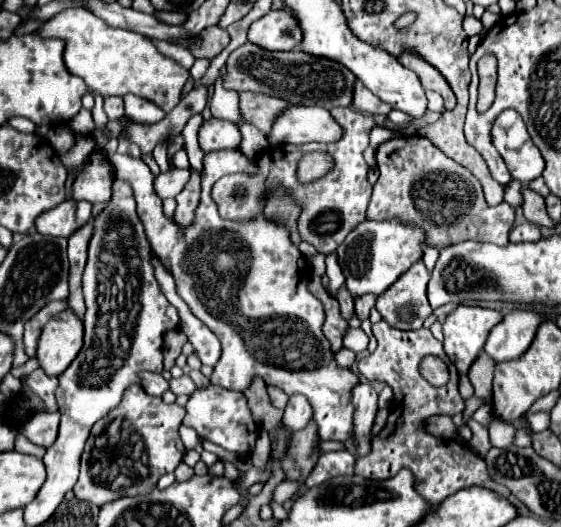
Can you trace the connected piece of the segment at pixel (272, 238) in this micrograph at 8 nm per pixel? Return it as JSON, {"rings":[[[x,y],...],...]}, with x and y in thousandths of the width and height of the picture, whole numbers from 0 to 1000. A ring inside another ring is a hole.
{"rings":[[[392,285],[392,288],[367,292],[364,338],[360,338],[360,380],[349,398],[349,417],[332,436],[321,436],[307,417],[292,410],[289,380],[282,376],[273,353],[275,334],[253,302],[207,288],[196,300],[196,307],[207,323],[207,334],[232,345],[246,383],[246,406],[257,425],[264,459],[271,463],[275,482],[289,490],[292,505],[303,501],[303,516],[310,520],[321,565],[339,581],[342,596],[353,607],[360,607],[396,649],[396,679],[385,691],[381,710],[374,717],[378,729],[389,729],[406,740],[435,744],[446,732],[453,713],[467,713],[474,729],[488,729],[503,736],[513,751],[542,748],[553,759],[560,774],[560,797],[567,805],[570,835],[606,835],[606,839],[624,835],[627,786],[631,786],[624,744],[638,729],[638,713],[627,702],[602,698],[592,679],[595,668],[588,664],[588,653],[574,634],[574,611],[578,611],[574,577],[545,546],[549,501],[542,486],[531,478],[528,467],[520,467],[513,452],[513,436],[503,425],[474,417],[471,406],[435,425],[403,421],[389,410],[389,391],[374,372],[381,345],[392,342],[399,330],[417,330],[417,326],[453,330],[456,311],[428,285]]]}

